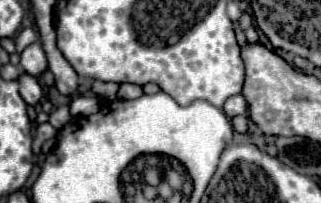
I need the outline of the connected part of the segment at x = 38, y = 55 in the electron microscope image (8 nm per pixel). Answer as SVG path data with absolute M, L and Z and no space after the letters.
M42 42L30 44L22 54L20 54L20 66L24 72L38 76L48 68L48 60L44 58L44 48Z

